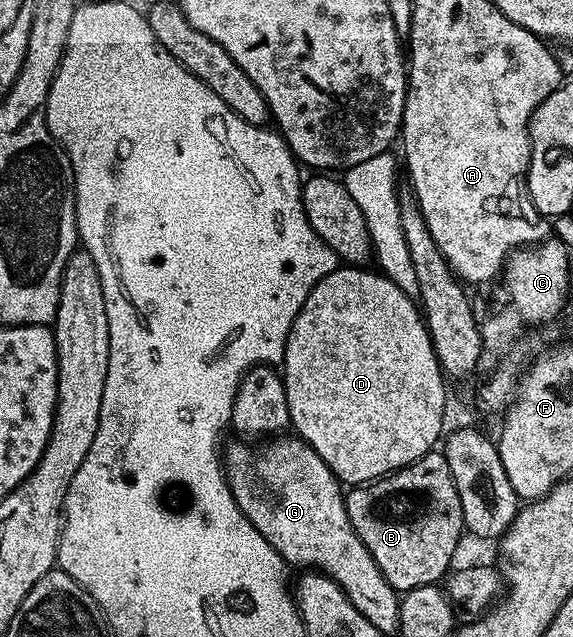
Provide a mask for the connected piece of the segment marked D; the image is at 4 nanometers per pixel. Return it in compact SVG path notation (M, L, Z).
M340 266L313 286L309 298L305 298L305 306L293 322L281 361L281 375L287 391L289 414L291 415L290 427L299 431L296 433L322 458L332 474L347 486L362 486L372 483L401 468L406 468L409 464L414 464L424 454L432 451L444 435L441 418L445 396L449 391L448 385L443 385L445 373L439 367L439 360L435 356L431 339L427 333L427 325L416 301L410 300L390 281L389 277L375 270L366 272L367 270L363 266Z

